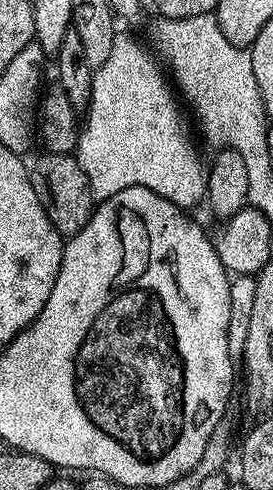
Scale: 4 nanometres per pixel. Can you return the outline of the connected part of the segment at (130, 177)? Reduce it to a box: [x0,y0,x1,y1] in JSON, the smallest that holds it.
[76,37,198,208]

